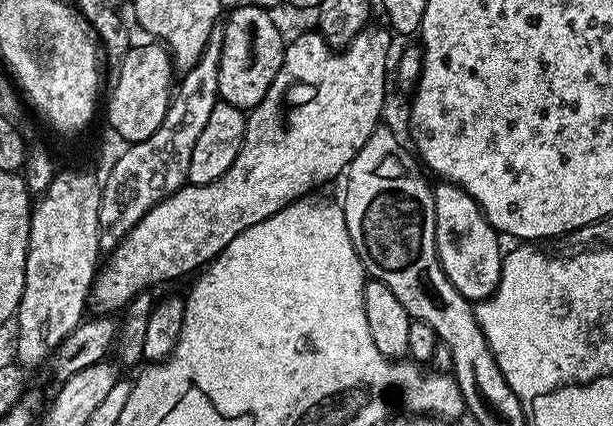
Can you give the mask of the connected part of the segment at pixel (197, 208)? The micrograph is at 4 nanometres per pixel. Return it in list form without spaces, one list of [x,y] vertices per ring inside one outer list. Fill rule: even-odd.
[[[368,28],[363,33],[358,34],[354,41],[350,43],[342,52],[331,49],[331,45],[323,39],[317,32],[311,34],[299,34],[295,39],[286,43],[283,51],[283,67],[277,72],[277,76],[273,80],[273,84],[269,88],[269,92],[261,100],[261,104],[256,106],[254,110],[247,114],[247,131],[243,137],[243,146],[239,150],[238,156],[233,160],[233,164],[226,170],[221,177],[213,180],[204,186],[193,186],[184,184],[181,189],[168,196],[162,198],[155,207],[152,208],[128,232],[121,241],[110,251],[111,254],[106,255],[105,261],[100,265],[95,282],[91,286],[91,296],[89,306],[92,311],[98,312],[103,316],[111,316],[124,306],[130,307],[136,301],[135,298],[142,292],[146,286],[151,286],[154,282],[163,282],[166,278],[183,278],[186,274],[194,275],[200,268],[206,267],[214,262],[222,250],[225,249],[233,239],[235,239],[242,230],[248,230],[253,224],[263,222],[266,218],[271,218],[279,210],[284,210],[286,206],[290,206],[292,202],[302,199],[303,194],[311,185],[319,186],[322,182],[327,182],[330,178],[335,178],[344,173],[347,167],[351,165],[351,161],[357,156],[357,152],[361,152],[361,148],[369,140],[369,136],[380,125],[379,117],[383,114],[383,101],[387,98],[387,74],[389,78],[389,62],[387,66],[387,57],[391,54],[391,38],[393,34],[390,29],[382,28],[383,30],[374,30]]]

